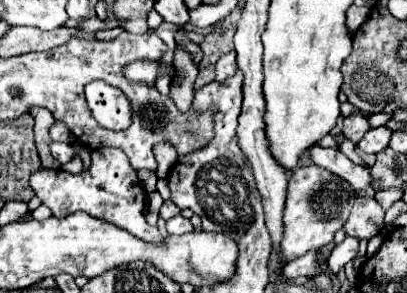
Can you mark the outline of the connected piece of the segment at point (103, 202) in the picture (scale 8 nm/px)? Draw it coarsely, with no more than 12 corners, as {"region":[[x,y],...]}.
{"region":[[119,148],[91,152],[91,168],[39,168],[31,188],[65,218],[83,210],[147,244],[147,192]]}

